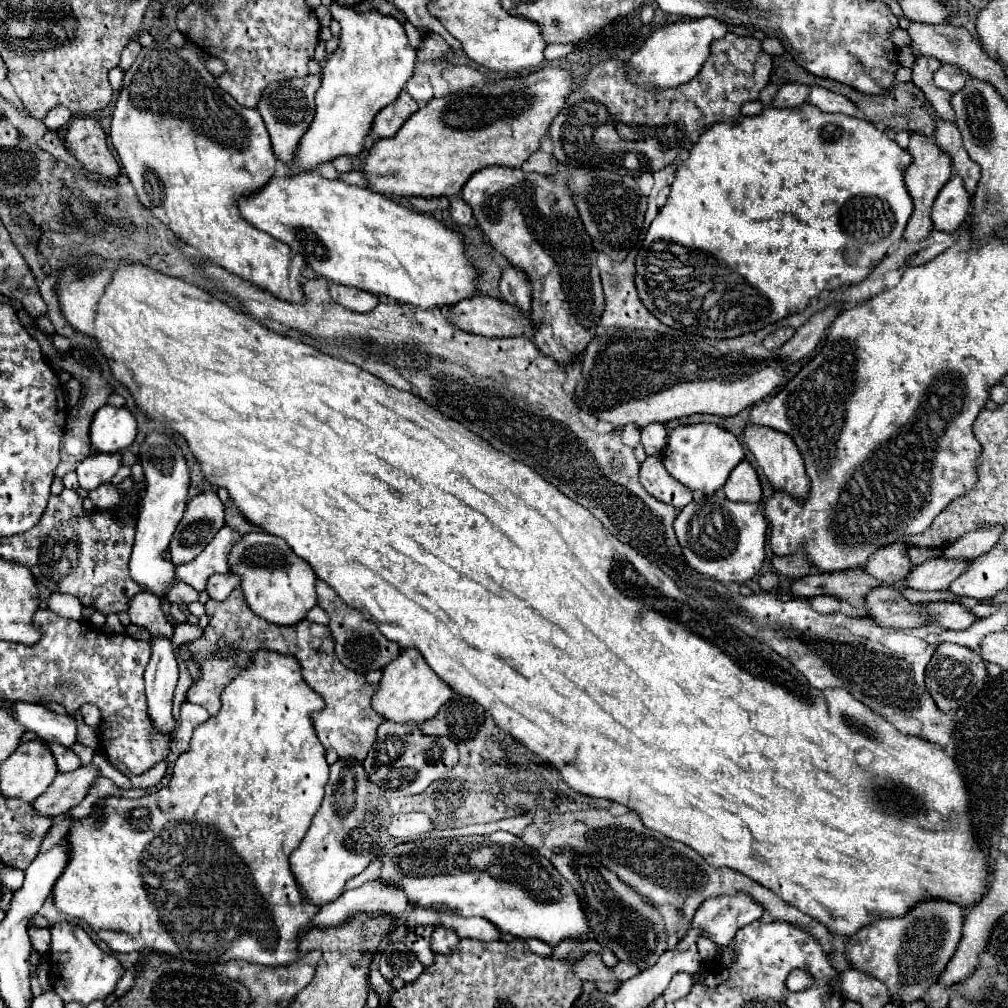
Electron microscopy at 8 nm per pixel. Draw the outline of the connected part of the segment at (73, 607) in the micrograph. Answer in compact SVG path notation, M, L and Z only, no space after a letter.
M50 593L50 597L48 597L48 609L52 613L60 615L60 617L68 617L68 619L86 623L84 605L80 605L80 599L78 597L64 595L64 593Z

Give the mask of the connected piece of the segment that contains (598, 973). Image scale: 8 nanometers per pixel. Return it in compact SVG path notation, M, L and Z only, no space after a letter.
M584 953L576 963L574 963L574 973L582 981L592 981L596 983L598 989L612 993L618 987L618 981L614 979L612 971L600 961L600 955L596 953Z

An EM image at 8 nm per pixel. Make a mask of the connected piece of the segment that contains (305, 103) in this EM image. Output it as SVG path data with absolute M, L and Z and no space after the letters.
M306 75L304 79L288 79L286 83L272 83L268 85L268 89L262 91L262 99L256 109L260 111L266 123L276 159L286 165L296 163L296 149L300 145L300 137L308 131L308 125L312 125L314 121L316 113L314 95L318 87L320 87L320 75Z

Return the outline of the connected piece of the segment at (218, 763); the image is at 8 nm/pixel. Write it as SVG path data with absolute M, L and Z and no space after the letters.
M260 649L252 653L252 659L244 667L244 671L240 671L224 687L220 701L222 701L222 709L218 711L218 715L210 717L208 723L202 723L200 727L194 729L190 749L178 757L174 765L174 775L166 787L158 789L156 793L144 795L140 799L124 799L124 797L102 799L102 807L94 805L90 815L72 821L68 833L64 835L64 843L68 845L70 851L68 865L52 887L54 907L66 913L68 917L86 921L98 933L98 937L112 951L118 953L142 951L148 947L152 951L170 953L178 959L198 961L198 963L226 963L234 959L244 959L248 963L270 965L270 967L288 965L296 959L296 949L298 949L296 943L298 943L300 927L304 927L318 913L314 905L308 905L304 901L300 889L296 887L288 859L292 851L298 849L298 843L304 839L310 821L322 803L324 787L330 775L326 763L326 751L318 741L312 725L312 713L324 709L324 699L304 681L296 657Z

